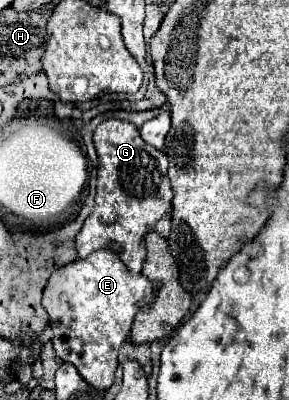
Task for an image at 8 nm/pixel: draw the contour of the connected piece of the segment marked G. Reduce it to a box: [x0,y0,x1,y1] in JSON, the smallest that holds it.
[76,119,172,273]

